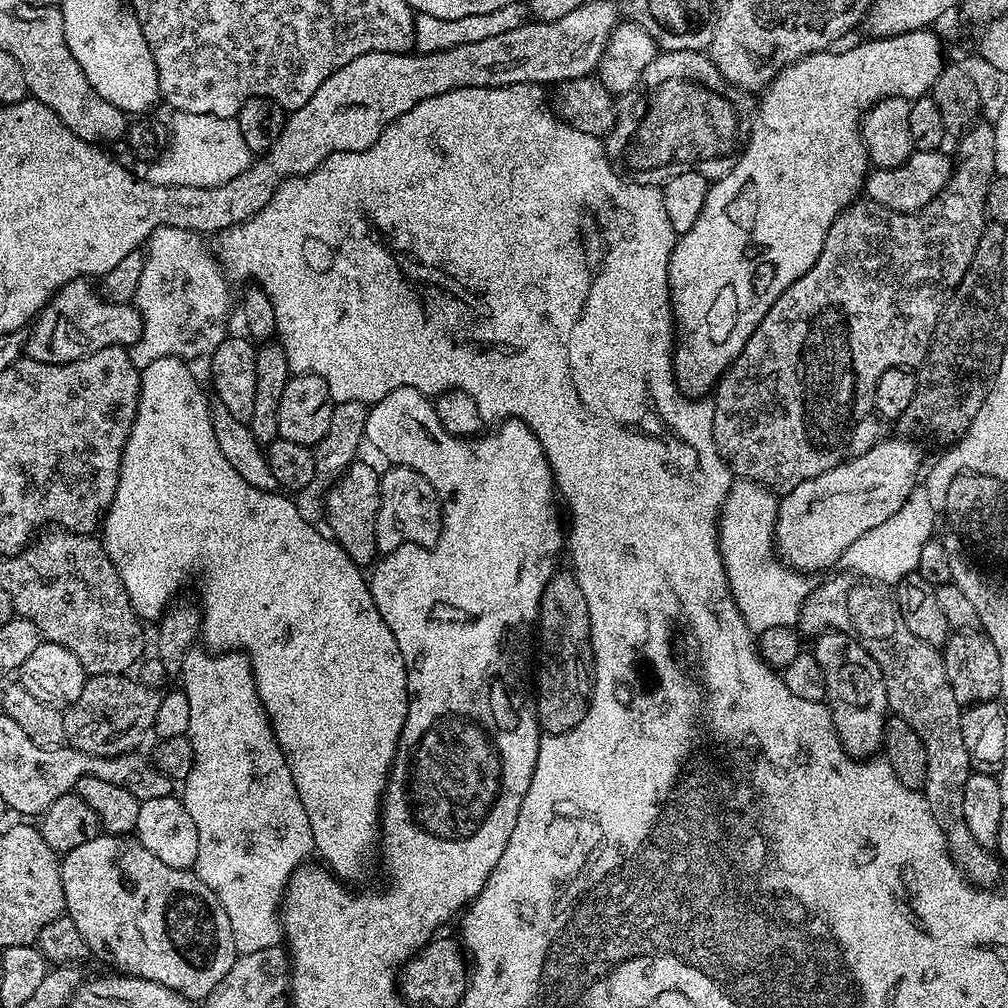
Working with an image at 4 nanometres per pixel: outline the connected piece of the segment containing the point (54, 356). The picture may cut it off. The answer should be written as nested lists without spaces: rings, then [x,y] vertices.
[[[88,278],[71,280],[61,286],[31,325],[28,340],[23,341],[22,352],[34,362],[69,364],[83,356],[106,350],[106,346],[131,346],[143,332],[139,310],[131,303],[115,304],[104,299]]]

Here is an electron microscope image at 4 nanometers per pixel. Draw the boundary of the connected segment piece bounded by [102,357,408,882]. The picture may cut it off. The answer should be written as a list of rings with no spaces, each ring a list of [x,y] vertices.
[[[164,357],[158,358],[140,373],[138,410],[122,454],[118,490],[108,511],[102,517],[102,533],[104,532],[102,543],[110,562],[118,570],[120,581],[124,584],[133,610],[145,621],[159,621],[177,599],[176,591],[188,579],[204,580],[203,647],[217,654],[243,652],[252,661],[252,677],[256,680],[258,698],[266,710],[268,721],[272,724],[272,733],[276,736],[278,746],[284,752],[286,762],[290,766],[298,798],[302,798],[302,810],[306,810],[306,818],[310,818],[312,847],[318,856],[320,852],[319,859],[337,880],[352,882],[348,880],[358,879],[371,866],[372,852],[374,856],[378,841],[381,839],[380,813],[384,787],[388,785],[388,771],[391,770],[396,757],[398,738],[402,734],[402,726],[406,722],[408,713],[408,671],[390,626],[386,626],[382,614],[378,614],[378,606],[374,606],[369,581],[365,573],[364,576],[360,573],[363,572],[361,565],[354,563],[346,554],[346,550],[342,550],[342,546],[323,531],[316,532],[315,526],[300,513],[299,506],[292,501],[295,499],[277,491],[263,492],[250,486],[250,482],[246,482],[246,478],[242,478],[242,474],[238,474],[238,470],[234,470],[234,466],[226,462],[222,450],[218,450],[218,438],[214,438],[210,400],[204,397],[195,374],[188,368],[189,365],[178,357]]]

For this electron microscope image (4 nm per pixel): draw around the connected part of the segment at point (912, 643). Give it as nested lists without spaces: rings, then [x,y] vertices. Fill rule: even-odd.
[[[847,570],[841,573],[841,576],[832,576],[825,584],[817,583],[813,587],[812,593],[804,600],[804,605],[800,608],[799,631],[805,637],[808,635],[809,638],[819,636],[824,629],[849,633],[855,636],[856,641],[867,650],[870,658],[878,662],[886,686],[889,709],[895,715],[901,716],[912,727],[914,734],[922,738],[926,746],[926,782],[922,791],[930,806],[930,814],[934,814],[934,822],[938,822],[938,830],[941,831],[945,843],[948,844],[948,852],[952,855],[952,861],[962,869],[965,877],[973,885],[992,888],[995,880],[1000,876],[1002,865],[995,851],[978,846],[978,842],[974,842],[974,836],[966,827],[966,818],[962,818],[962,790],[966,790],[966,782],[974,761],[968,755],[966,746],[962,742],[960,729],[962,706],[954,698],[954,690],[950,690],[950,682],[946,678],[944,669],[944,657],[937,649],[922,642],[922,638],[914,638],[914,634],[906,630],[906,622],[902,622],[902,614],[898,610],[893,593],[887,587],[877,584],[874,580],[865,580],[863,576],[855,575]]]

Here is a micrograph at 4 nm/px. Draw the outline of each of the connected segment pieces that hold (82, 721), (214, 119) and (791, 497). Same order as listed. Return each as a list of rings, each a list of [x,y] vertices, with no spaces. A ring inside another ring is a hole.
[[[131,675],[88,676],[82,694],[73,704],[63,709],[64,738],[69,748],[77,748],[91,756],[117,756],[131,752],[136,743],[152,732],[154,714],[158,714],[152,688],[131,680]]]
[[[180,114],[175,117],[176,125],[172,128],[172,137],[167,137],[166,147],[161,151],[158,162],[151,165],[150,173],[152,184],[170,185],[199,184],[203,185],[210,180],[213,187],[220,187],[226,181],[232,181],[238,174],[244,173],[251,167],[253,153],[246,146],[242,137],[241,128],[234,118],[220,120],[217,115],[190,116]],[[220,127],[220,152],[212,148],[216,140],[216,128]]]
[[[885,438],[878,442],[878,446],[874,446],[874,450],[866,450],[866,454],[845,459],[779,497],[774,552],[783,563],[805,574],[813,574],[819,568],[828,568],[831,564],[839,565],[850,542],[858,542],[858,538],[862,538],[866,530],[874,530],[874,526],[886,522],[890,514],[899,510],[912,489],[917,487],[922,467],[920,468],[920,448],[916,445],[919,443],[908,438],[895,439]]]

